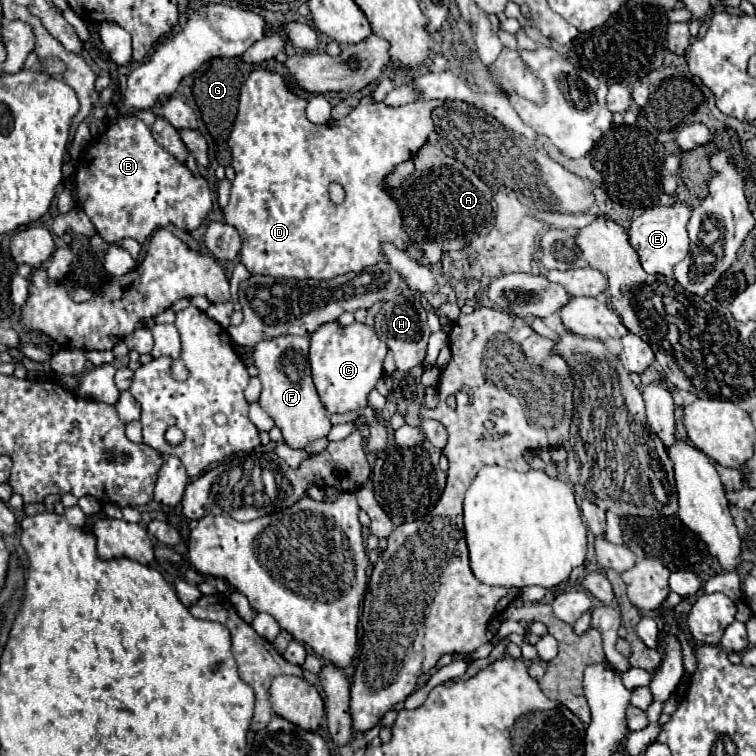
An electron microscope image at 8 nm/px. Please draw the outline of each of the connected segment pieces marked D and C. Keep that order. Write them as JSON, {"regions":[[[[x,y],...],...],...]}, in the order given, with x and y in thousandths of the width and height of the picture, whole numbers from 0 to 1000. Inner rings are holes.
{"regions":[[[[356,91],[335,94],[319,115],[316,149],[303,181],[311,237],[295,284],[319,311],[319,348],[329,361],[377,369],[440,369],[443,364],[480,358],[483,353],[507,345],[507,337],[501,337],[501,321],[507,321],[507,316],[533,329],[544,321],[533,306],[528,274],[522,274],[522,266],[504,242],[522,218],[549,208],[554,194],[565,189],[565,181],[573,173],[573,136],[554,134],[512,142],[507,136],[491,136],[491,128],[480,128],[475,142],[440,165],[411,163],[403,155],[403,142],[406,131],[396,128],[377,102]],[[440,239],[451,242],[459,255],[456,269],[451,271],[443,271],[435,263],[435,245]]],[[[435,425],[411,443],[411,496],[435,546],[459,546],[475,538],[485,538],[488,517],[496,515],[499,504],[507,499],[509,467],[512,456],[499,446],[496,435],[475,425],[467,425],[464,430]]]]}

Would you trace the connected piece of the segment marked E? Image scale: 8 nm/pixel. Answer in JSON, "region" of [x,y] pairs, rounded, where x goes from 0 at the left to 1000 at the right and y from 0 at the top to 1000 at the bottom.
{"region":[[[893,266],[890,271],[866,271],[853,276],[848,284],[837,287],[829,300],[829,313],[835,327],[843,332],[848,353],[856,361],[890,364],[890,353],[903,345],[911,335],[911,313],[909,295],[914,290],[914,271],[909,266]]]}

